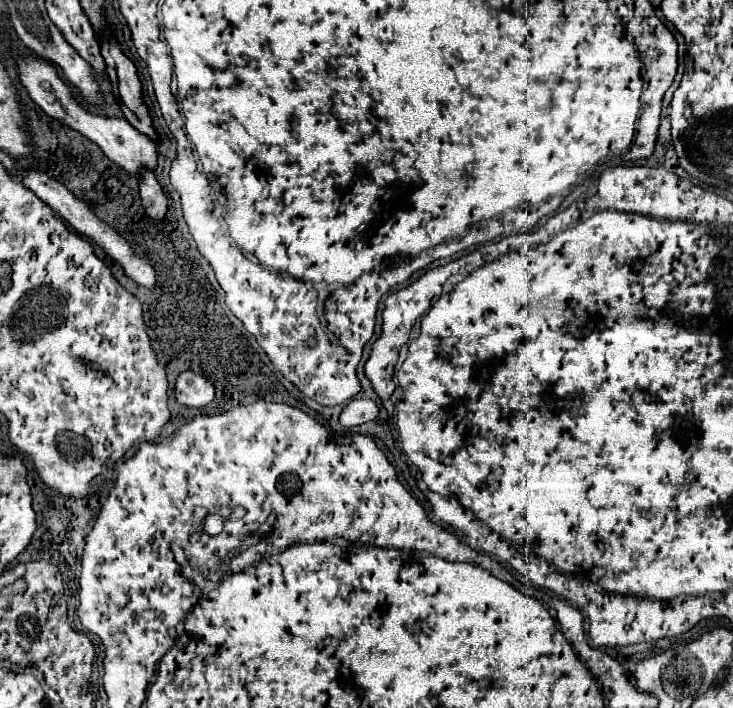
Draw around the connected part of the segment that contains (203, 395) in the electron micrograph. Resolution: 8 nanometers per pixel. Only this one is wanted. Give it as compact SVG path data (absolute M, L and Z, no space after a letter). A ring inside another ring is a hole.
M183 372L175 384L175 398L183 406L203 408L215 398L213 384L195 372Z

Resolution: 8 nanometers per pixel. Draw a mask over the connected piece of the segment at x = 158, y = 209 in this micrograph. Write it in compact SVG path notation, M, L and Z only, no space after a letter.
M143 170L139 176L139 192L145 206L145 212L151 220L165 220L167 214L167 196L163 194L159 182L151 170Z

